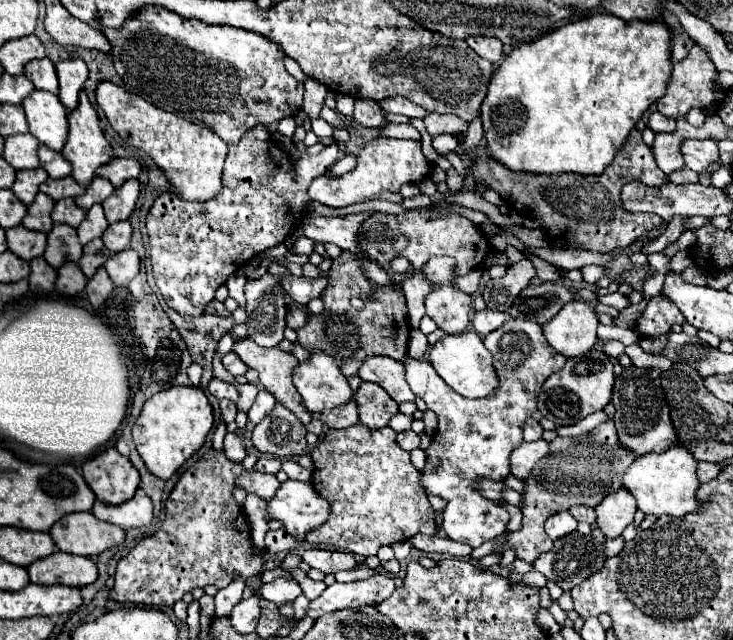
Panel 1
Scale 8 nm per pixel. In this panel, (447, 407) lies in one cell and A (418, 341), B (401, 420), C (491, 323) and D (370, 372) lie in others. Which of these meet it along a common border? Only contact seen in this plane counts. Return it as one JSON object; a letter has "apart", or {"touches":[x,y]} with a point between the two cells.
{"A":{"touches":[417,358]},"B":"apart","C":{"touches":[497,328]},"D":{"touches":[407,381]}}

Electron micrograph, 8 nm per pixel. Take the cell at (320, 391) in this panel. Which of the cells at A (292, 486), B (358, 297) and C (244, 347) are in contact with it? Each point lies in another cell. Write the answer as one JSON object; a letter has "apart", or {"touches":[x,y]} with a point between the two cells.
{"A":"apart","B":{"touches":[333,359]},"C":{"touches":[299,392]}}

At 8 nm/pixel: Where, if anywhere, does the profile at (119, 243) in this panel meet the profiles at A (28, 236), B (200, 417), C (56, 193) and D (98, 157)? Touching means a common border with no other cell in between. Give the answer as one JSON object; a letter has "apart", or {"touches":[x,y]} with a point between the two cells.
{"A":"apart","B":"apart","C":"apart","D":"apart"}

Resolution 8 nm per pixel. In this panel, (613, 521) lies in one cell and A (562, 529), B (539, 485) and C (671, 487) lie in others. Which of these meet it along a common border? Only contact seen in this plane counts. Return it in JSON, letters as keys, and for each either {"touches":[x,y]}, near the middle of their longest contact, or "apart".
{"A":"apart","B":{"touches":[607,495]},"C":{"touches":[631,495]}}

